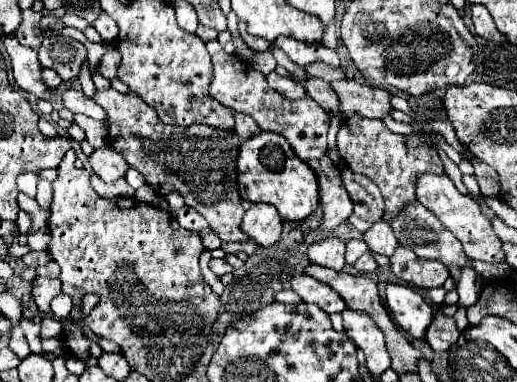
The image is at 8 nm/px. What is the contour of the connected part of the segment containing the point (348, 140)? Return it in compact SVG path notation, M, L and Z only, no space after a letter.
M358 115L348 117L338 131L338 151L344 159L344 163L352 171L368 175L368 179L372 179L380 187L380 191L386 199L384 221L388 221L388 223L408 203L418 201L416 199L416 175L418 173L444 173L444 165L438 155L438 149L418 147L414 151L408 151L402 135L388 131L380 119L364 119Z

